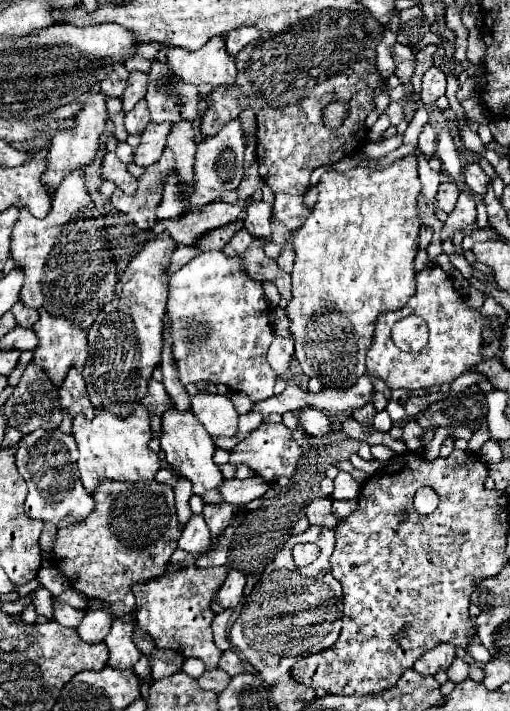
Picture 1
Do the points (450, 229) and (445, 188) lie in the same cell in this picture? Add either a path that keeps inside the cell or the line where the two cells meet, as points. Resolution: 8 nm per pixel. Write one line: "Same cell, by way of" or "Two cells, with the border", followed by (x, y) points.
Two cells, with the border (448, 214), (456, 209), (456, 204), (459, 195), (461, 194), (461, 191), (463, 189)

